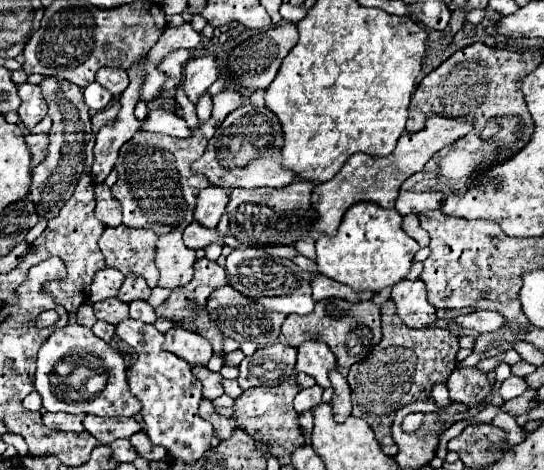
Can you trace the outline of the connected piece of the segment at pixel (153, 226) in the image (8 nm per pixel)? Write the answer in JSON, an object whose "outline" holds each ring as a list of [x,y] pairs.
{"outline":[[[225,89],[225,91],[221,91],[213,97],[211,119],[207,123],[199,123],[199,127],[195,131],[191,131],[189,139],[177,139],[177,137],[171,137],[171,135],[139,131],[139,133],[135,133],[135,139],[131,139],[131,143],[127,143],[127,147],[121,147],[119,159],[117,159],[117,165],[115,165],[115,169],[119,173],[119,179],[111,187],[111,191],[123,207],[123,225],[135,227],[135,229],[137,227],[139,229],[151,229],[157,235],[167,235],[169,231],[183,229],[193,221],[193,209],[195,209],[195,203],[197,203],[197,195],[199,195],[201,189],[209,187],[209,181],[207,181],[205,175],[193,175],[189,165],[203,153],[203,145],[213,137],[215,125],[219,125],[231,111],[239,109],[239,105],[243,105],[241,91]]]}

